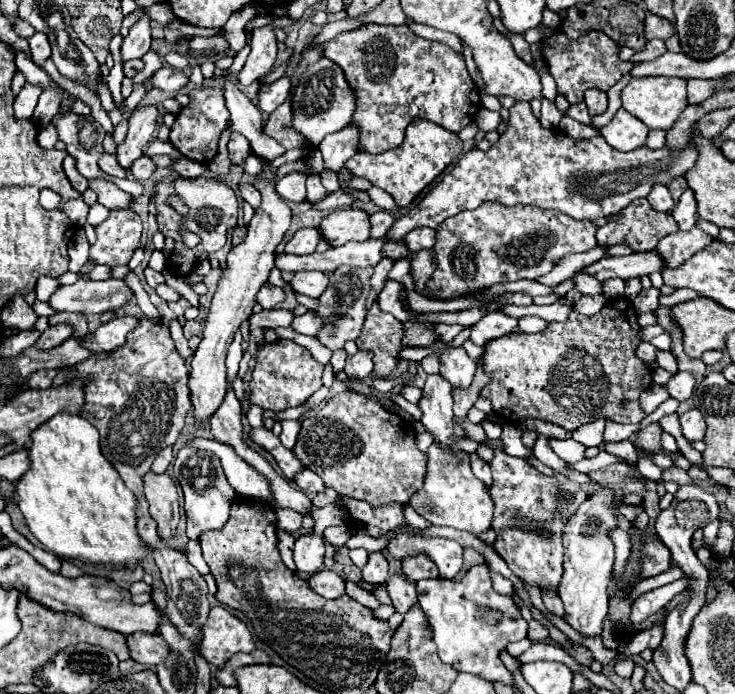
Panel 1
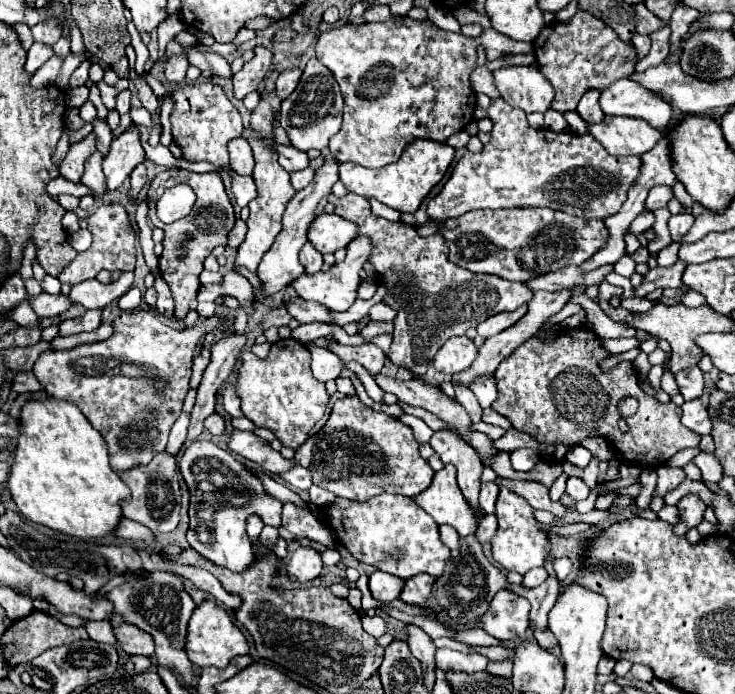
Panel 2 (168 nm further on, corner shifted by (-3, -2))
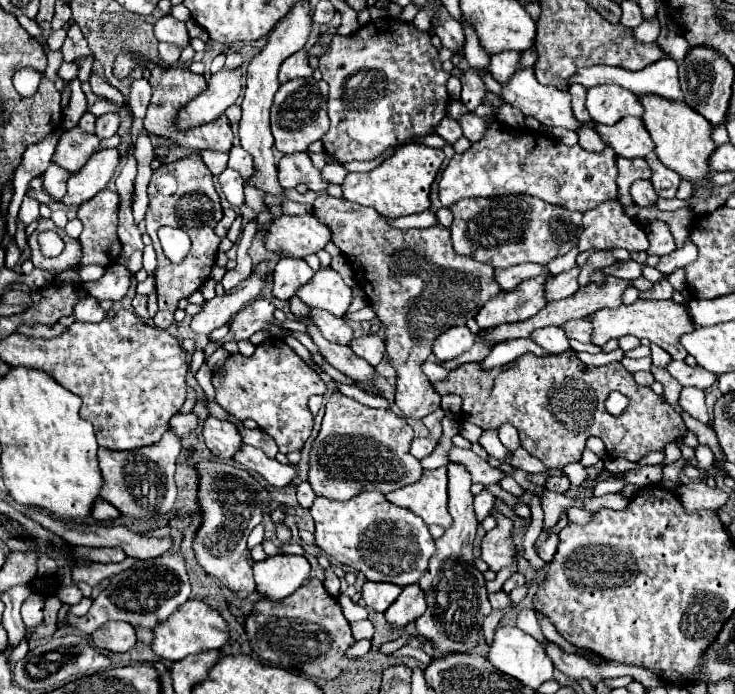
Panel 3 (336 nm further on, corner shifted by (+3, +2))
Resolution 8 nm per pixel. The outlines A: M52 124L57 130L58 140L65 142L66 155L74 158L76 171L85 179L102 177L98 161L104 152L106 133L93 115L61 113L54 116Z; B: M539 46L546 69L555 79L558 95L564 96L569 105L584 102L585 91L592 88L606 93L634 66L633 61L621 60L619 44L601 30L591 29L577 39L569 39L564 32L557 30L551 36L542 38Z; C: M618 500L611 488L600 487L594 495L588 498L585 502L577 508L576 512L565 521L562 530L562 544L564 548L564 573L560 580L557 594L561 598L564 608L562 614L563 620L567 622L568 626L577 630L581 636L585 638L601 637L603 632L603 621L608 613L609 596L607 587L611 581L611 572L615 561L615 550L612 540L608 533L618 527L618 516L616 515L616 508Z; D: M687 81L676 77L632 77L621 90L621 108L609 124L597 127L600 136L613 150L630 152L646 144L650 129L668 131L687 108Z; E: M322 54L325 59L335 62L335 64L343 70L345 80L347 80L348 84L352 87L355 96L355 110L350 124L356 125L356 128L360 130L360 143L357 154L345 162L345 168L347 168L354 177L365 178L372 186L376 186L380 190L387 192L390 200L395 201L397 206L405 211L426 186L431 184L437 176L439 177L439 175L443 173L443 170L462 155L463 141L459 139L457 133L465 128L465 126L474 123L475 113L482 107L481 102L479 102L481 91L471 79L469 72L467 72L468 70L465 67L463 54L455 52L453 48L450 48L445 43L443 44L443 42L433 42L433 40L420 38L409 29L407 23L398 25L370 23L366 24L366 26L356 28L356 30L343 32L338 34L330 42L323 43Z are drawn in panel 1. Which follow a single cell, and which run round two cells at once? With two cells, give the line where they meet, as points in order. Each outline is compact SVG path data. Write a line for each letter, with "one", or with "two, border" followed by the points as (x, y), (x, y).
A: one
B: one
C: one
D: two, border (621, 107), (636, 117), (650, 128)
E: two, border (456, 133), (417, 117), (406, 127), (402, 142), (396, 147), (373, 154), (358, 151)

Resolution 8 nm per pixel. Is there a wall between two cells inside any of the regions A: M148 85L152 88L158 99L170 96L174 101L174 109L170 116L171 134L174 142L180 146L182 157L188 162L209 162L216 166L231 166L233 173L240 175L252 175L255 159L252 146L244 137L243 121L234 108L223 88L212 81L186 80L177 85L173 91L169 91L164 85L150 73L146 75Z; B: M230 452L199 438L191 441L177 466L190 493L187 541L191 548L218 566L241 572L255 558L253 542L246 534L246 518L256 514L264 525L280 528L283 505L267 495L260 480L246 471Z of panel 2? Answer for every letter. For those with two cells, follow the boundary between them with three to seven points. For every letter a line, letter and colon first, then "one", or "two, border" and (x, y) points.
A: two, border (240, 137), (234, 137), (226, 146), (229, 164)
B: one

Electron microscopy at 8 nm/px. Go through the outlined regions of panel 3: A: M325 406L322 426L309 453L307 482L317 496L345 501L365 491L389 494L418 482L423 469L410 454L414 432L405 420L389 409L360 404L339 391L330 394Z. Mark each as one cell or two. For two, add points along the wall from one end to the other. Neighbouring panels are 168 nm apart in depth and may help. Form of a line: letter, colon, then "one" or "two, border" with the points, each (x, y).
A: one

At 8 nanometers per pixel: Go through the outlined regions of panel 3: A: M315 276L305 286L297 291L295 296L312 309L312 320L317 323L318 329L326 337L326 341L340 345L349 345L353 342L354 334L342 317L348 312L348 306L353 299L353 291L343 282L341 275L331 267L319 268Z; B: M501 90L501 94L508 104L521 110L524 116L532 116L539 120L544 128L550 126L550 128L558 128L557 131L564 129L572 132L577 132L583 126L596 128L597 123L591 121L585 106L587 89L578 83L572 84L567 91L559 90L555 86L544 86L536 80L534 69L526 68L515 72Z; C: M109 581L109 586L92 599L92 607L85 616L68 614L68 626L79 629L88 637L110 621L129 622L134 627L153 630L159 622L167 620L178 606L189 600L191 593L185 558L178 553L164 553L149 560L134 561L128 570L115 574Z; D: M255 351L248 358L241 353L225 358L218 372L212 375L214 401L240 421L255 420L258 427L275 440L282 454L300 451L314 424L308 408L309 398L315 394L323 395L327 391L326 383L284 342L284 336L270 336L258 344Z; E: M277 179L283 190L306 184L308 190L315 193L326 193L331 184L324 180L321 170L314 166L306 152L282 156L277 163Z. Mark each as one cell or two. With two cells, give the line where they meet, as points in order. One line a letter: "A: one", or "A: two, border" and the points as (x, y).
A: two, border (312, 310), (314, 308), (324, 309), (341, 318)
B: two, border (566, 91), (570, 95), (570, 107), (573, 115), (580, 121), (590, 121)
C: one
D: one
E: one

